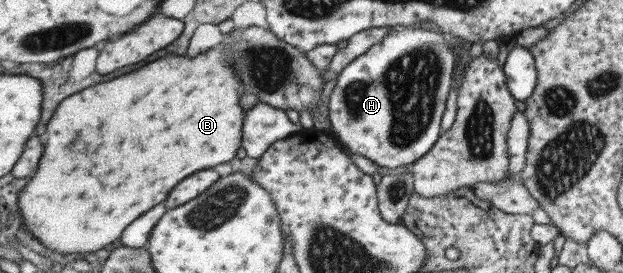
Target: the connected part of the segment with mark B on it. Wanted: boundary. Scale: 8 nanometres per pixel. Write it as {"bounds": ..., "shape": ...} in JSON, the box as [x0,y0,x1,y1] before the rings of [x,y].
{"bounds":[16,42,245,255],"shape":[[[223,42],[219,43],[207,53],[195,57],[171,53],[147,62],[133,73],[97,82],[64,97],[44,125],[45,141],[41,159],[32,177],[17,194],[16,204],[25,231],[31,233],[41,245],[57,253],[80,255],[97,251],[115,241],[133,219],[161,203],[175,183],[179,183],[185,175],[233,159],[236,149],[241,146],[240,129],[244,118],[244,111],[237,104],[237,99],[245,91],[240,88],[230,61],[224,55],[224,47]]]}

